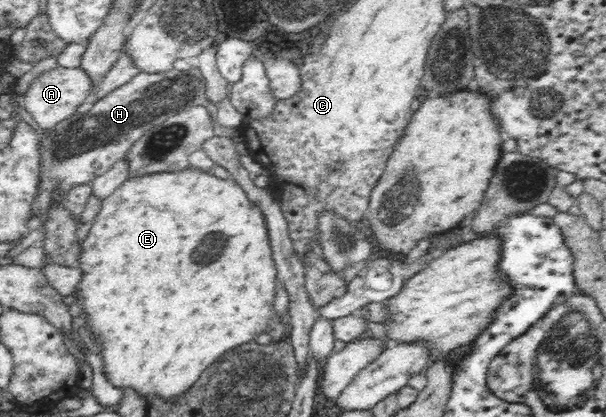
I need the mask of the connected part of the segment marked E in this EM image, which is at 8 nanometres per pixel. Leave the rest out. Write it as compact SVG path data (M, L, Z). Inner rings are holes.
M192 166L173 172L155 172L145 176L128 178L113 194L101 201L100 211L92 221L87 237L81 242L82 251L78 260L81 269L81 282L77 284L76 302L83 312L87 328L95 336L95 342L101 348L102 373L115 388L133 388L137 394L149 398L159 396L163 400L175 400L187 390L228 350L253 341L265 332L274 313L273 303L276 295L277 269L272 259L272 250L268 239L268 230L261 209L253 204L245 194L245 189L232 178L219 179L210 172L199 171Z

